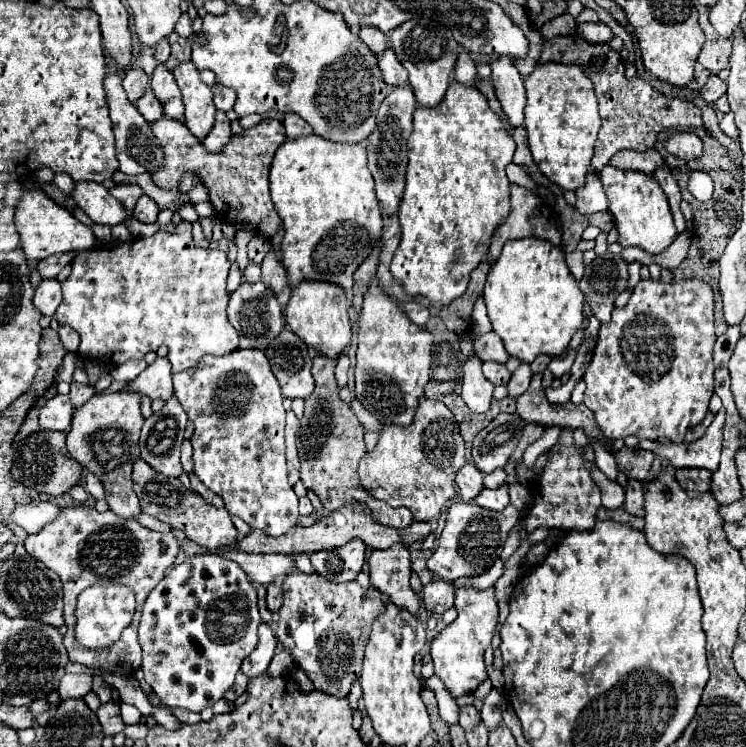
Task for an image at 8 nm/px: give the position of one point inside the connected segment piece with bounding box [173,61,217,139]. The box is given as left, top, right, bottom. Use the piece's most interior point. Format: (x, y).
(199, 110)

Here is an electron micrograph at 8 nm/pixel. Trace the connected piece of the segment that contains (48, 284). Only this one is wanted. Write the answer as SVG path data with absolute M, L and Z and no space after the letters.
M43 279L41 285L35 289L33 305L43 315L53 315L61 303L61 283L57 279Z

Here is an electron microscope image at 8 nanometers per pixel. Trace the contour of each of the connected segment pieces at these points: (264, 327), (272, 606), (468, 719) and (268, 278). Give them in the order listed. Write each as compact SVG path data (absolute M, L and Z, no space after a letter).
M241 283L237 287L237 291L231 293L229 299L229 307L227 307L227 315L231 325L239 331L239 339L241 339L241 347L251 347L251 349L265 349L285 327L283 321L283 309L275 297L275 293L263 283Z
M269 585L267 587L267 607L271 613L277 613L283 603L283 589L279 585Z
M465 705L465 707L461 707L461 721L459 721L459 725L465 729L465 731L469 731L469 729L475 729L477 725L479 725L479 721L481 721L481 717L479 717L479 711L473 707L473 705Z
M271 247L263 261L261 261L261 269L263 269L263 275L261 279L275 291L279 293L283 287L287 287L287 273L285 273L285 267L283 263L277 259L277 251Z

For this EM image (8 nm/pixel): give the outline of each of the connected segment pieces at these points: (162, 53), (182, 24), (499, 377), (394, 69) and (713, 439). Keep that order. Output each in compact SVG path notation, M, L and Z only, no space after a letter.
M163 37L157 45L155 45L155 59L159 63L165 63L169 59L169 53L171 53L171 47L169 47L169 37Z
M187 13L181 15L181 21L175 25L175 31L179 37L191 37L193 35L193 29L191 29L191 19Z
M485 361L483 363L483 375L493 383L493 385L505 385L511 377L507 367L497 361Z
M387 47L383 51L383 55L379 57L379 69L381 69L387 85L405 85L407 83L407 71L399 63L399 59L391 47Z
M721 409L713 423L707 427L705 435L693 443L667 443L661 445L657 441L641 439L639 449L653 451L673 463L673 467L703 467L715 471L719 467L721 457L721 429L725 421L725 409Z

